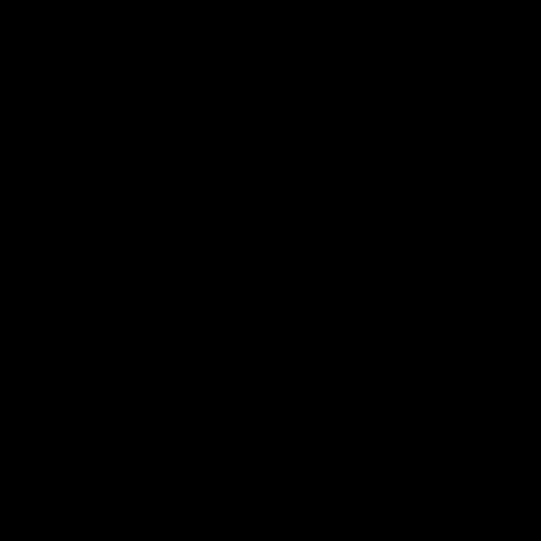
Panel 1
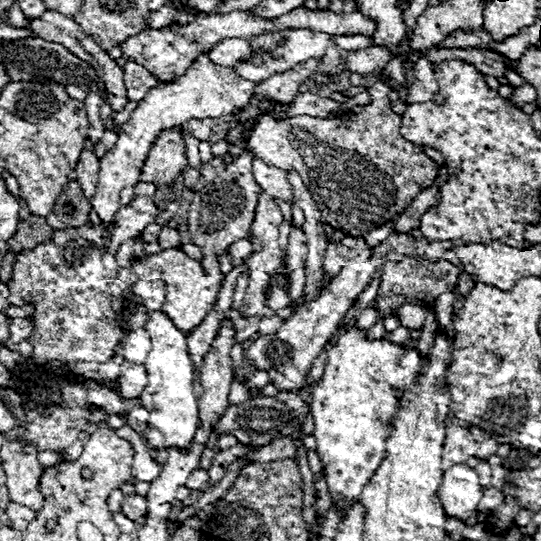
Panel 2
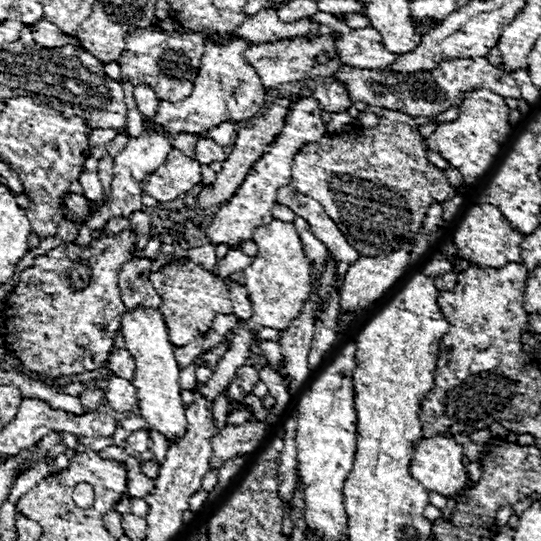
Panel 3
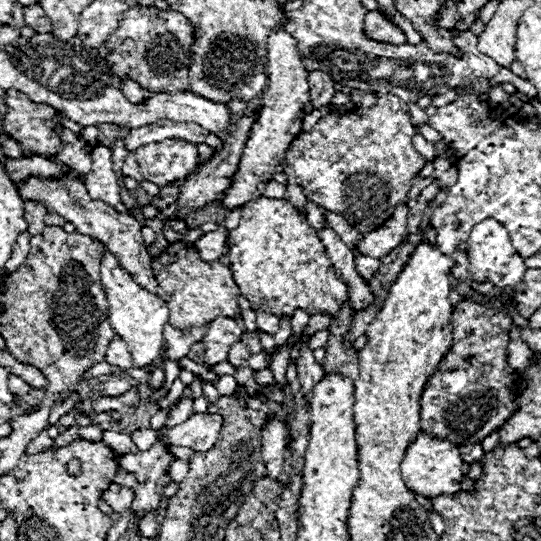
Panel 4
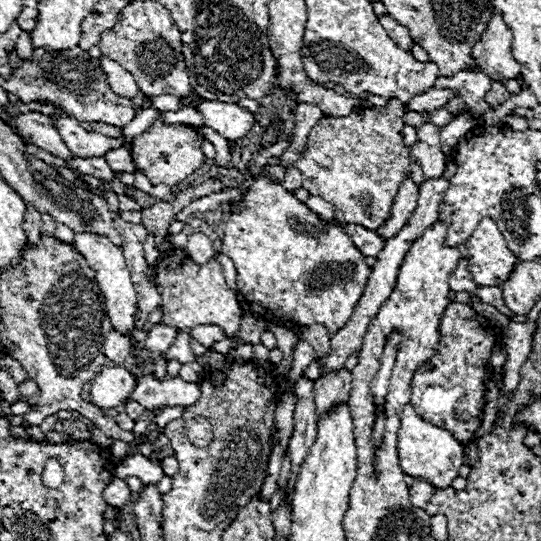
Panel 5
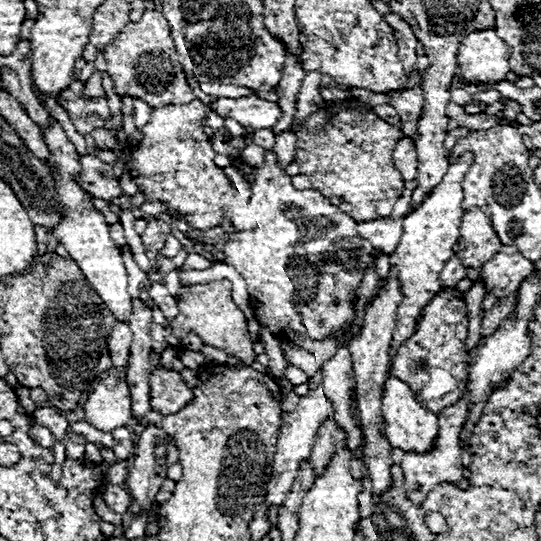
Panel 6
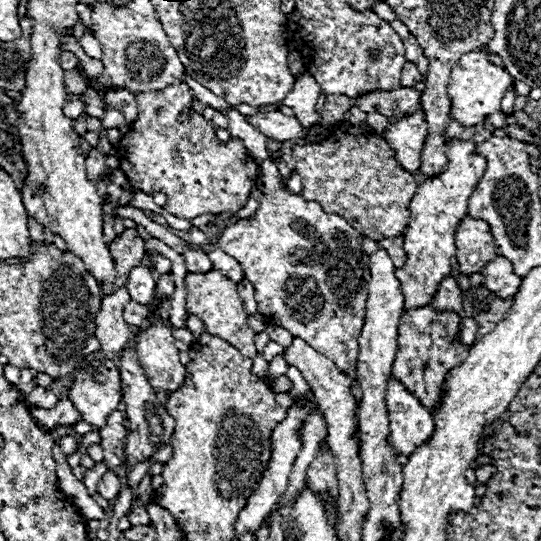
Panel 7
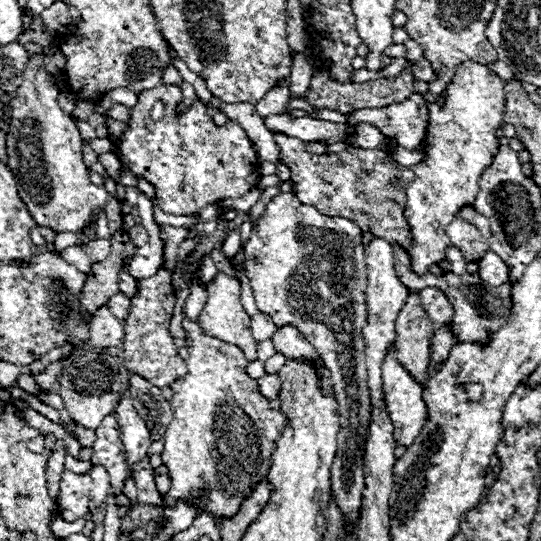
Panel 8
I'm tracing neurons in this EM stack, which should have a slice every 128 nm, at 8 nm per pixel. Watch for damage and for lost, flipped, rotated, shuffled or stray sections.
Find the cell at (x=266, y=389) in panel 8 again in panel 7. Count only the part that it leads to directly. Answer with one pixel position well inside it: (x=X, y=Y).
(x=281, y=385)

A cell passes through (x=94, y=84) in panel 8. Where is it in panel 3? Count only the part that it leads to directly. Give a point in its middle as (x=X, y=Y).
(x=167, y=62)

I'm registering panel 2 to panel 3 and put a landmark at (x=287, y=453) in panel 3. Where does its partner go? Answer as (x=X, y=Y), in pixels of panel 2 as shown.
(x=305, y=473)

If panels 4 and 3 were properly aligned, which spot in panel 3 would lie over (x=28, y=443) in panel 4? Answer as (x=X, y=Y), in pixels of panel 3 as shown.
(x=33, y=461)

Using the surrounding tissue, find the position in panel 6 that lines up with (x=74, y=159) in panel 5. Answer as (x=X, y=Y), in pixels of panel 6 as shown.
(x=79, y=171)

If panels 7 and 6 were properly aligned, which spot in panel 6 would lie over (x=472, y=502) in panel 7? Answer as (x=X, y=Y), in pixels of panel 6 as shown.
(x=467, y=490)

